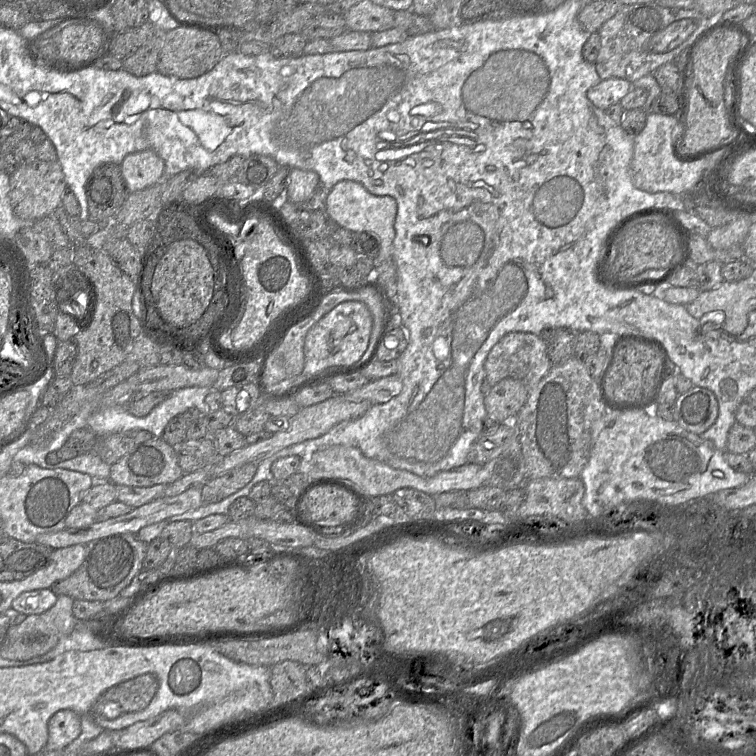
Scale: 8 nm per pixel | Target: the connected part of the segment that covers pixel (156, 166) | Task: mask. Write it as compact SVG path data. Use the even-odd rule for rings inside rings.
M151 149L129 153L120 163L128 192L149 187L163 179L164 160Z

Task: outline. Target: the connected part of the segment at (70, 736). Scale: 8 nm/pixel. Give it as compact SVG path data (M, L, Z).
M61 710L48 721L46 751L62 751L81 733L81 718L72 710Z

